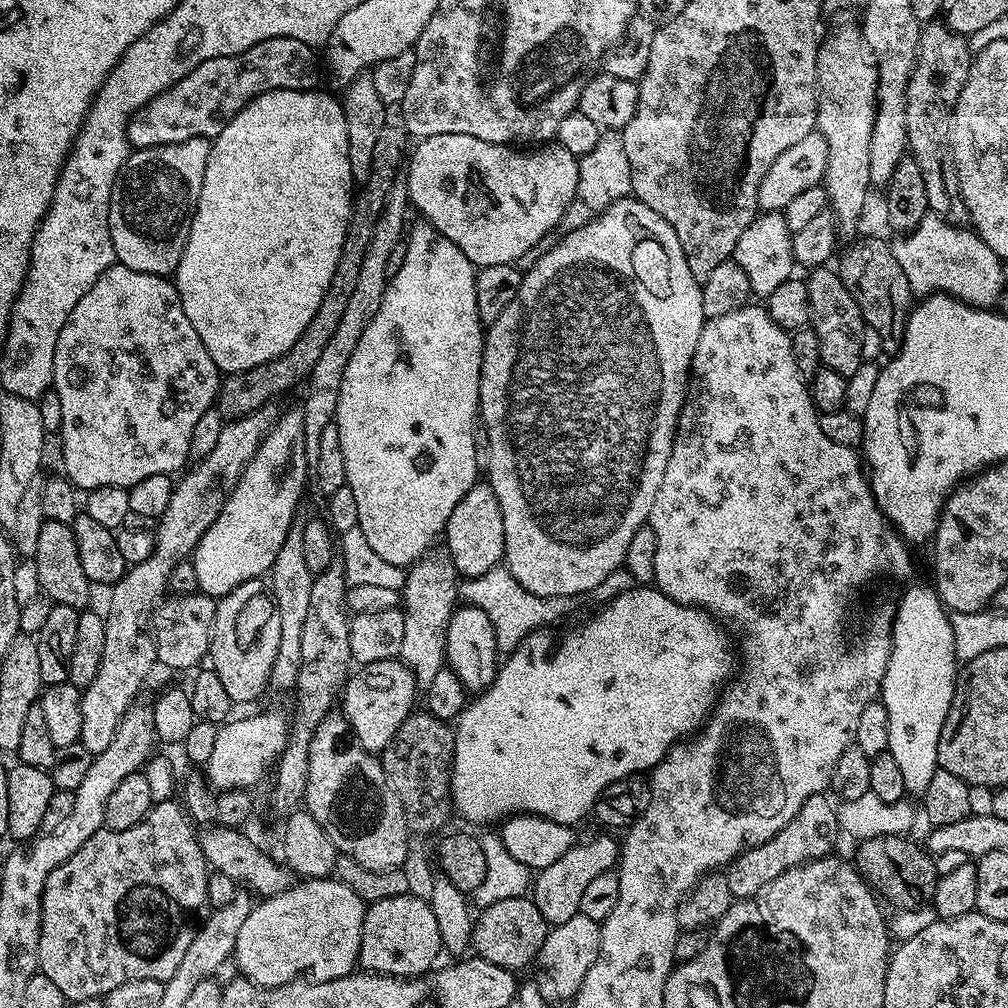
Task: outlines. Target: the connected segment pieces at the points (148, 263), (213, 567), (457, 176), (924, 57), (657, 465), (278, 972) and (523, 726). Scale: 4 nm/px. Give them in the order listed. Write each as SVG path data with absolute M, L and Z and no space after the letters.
M193 138L185 144L137 148L129 155L110 194L110 238L114 242L118 263L142 274L168 278L175 273L190 234L192 213L196 211L196 203L202 194L202 178L206 174L211 149L212 145L207 139Z
M295 406L289 412L281 411L280 419L273 424L269 432L265 432L264 441L256 447L254 458L242 470L240 479L232 487L228 501L222 506L218 518L212 523L210 530L202 534L198 546L192 552L190 559L198 573L198 586L203 595L219 598L242 586L242 582L259 580L265 574L271 573L274 558L278 558L278 550L282 550L282 542L286 542L286 534L297 519L296 507L304 496L304 487L309 487L309 484L303 414L301 409Z
M434 134L417 144L420 145L411 149L406 166L411 207L415 211L417 208L427 223L450 238L480 268L520 262L552 227L561 223L567 208L577 199L578 160L561 144L552 142L535 150L521 150L507 144L482 142L482 138L470 134Z
M925 23L920 34L916 65L906 90L908 152L911 159L918 162L918 170L922 170L929 213L957 226L968 220L968 211L960 196L960 183L952 162L952 123L962 86L966 86L972 69L974 52L968 49L968 44L969 41L947 23Z
M640 200L615 201L588 224L569 231L564 237L561 244L542 253L536 265L524 272L524 281L514 302L498 314L498 322L487 325L478 416L490 434L491 459L486 480L494 494L498 494L498 506L502 506L502 526L506 530L503 563L509 574L535 596L583 597L584 592L592 592L599 584L606 583L612 571L623 565L634 534L648 523L654 498L658 498L658 486L662 486L662 474L666 474L666 462L670 462L680 407L684 405L690 383L694 350L706 317L702 310L701 281L696 280L694 274L690 274L690 266L686 266L686 254L682 242L678 242L678 234L674 234L662 214L650 210L650 206Z
M304 878L296 883L282 894L261 899L253 907L250 918L246 918L242 930L238 930L234 959L239 975L254 982L259 988L277 988L303 976L313 980L333 980L339 976L347 976L357 967L366 901L357 892L350 890L350 886L335 878Z
M632 586L629 592L618 593L597 616L590 617L581 628L574 629L557 646L552 657L548 657L548 640L543 636L545 633L537 630L529 634L513 652L507 653L505 660L508 661L505 664L503 661L497 667L492 685L479 693L455 721L456 741L452 755L450 789L450 804L455 815L457 812L462 819L469 820L472 824L492 824L496 819L499 821L517 814L527 814L541 820L552 820L555 824L575 826L587 812L589 815L595 809L596 799L602 794L602 790L606 790L606 786L610 786L615 780L651 773L656 763L672 749L673 744L695 733L703 725L709 715L710 706L715 705L718 699L718 689L725 683L724 675L728 672L728 648L724 645L724 636L719 627L721 625L707 612L674 602L655 586Z

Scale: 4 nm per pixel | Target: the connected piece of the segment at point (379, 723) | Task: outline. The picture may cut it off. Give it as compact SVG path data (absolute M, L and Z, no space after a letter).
M383 660L370 662L359 669L360 673L349 675L348 683L342 689L343 715L356 741L367 752L383 753L384 747L398 734L398 726L411 716L416 704L418 685L414 674L404 665L403 660Z

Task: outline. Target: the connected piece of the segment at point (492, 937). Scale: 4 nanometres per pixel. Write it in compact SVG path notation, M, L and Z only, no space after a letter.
M527 895L506 898L494 902L475 917L472 926L471 951L479 959L509 970L524 968L531 960L535 961L540 954L544 939L548 937L550 925L538 914L538 906Z

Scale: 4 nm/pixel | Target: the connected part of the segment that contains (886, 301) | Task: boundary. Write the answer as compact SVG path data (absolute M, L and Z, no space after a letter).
M868 236L849 248L848 257L838 265L838 271L840 281L858 302L865 325L878 330L884 352L899 352L906 340L904 331L908 328L908 311L912 308L914 297L910 282L906 282L906 274L902 274L902 266L898 266L898 258L894 258L892 244L876 236Z

